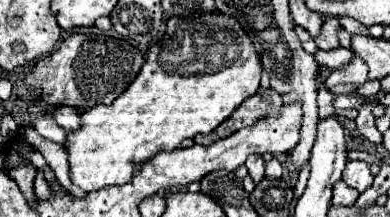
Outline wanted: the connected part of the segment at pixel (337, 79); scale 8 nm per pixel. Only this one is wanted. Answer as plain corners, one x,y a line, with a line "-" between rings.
353,54
351,62
345,68
335,68
331,72
331,76
327,78
327,86
333,88
337,84
363,84
367,82
367,72
367,64
357,54

